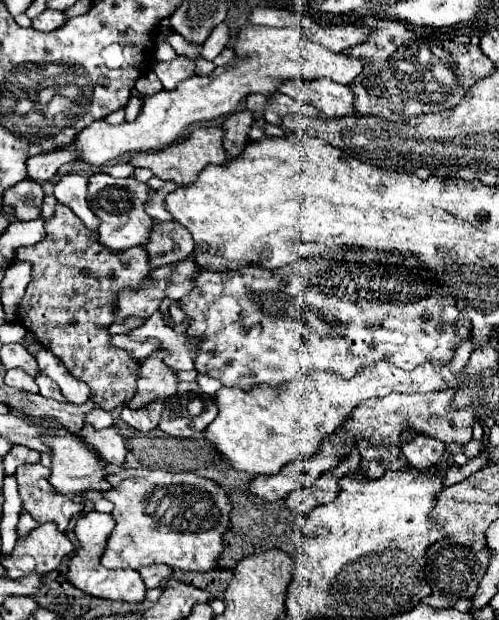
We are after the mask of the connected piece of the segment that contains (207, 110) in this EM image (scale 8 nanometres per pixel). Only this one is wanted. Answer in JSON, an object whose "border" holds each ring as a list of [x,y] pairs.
{"border":[[[245,26],[235,42],[237,58],[221,68],[215,68],[209,76],[193,76],[173,92],[161,90],[153,96],[143,96],[143,112],[133,122],[123,122],[119,126],[109,124],[105,118],[99,118],[87,130],[81,130],[69,146],[57,150],[69,150],[77,156],[77,160],[87,162],[93,168],[103,168],[113,160],[119,160],[137,152],[153,152],[171,146],[181,138],[185,128],[195,122],[215,120],[219,116],[229,116],[235,112],[241,100],[249,94],[271,96],[277,92],[281,82],[301,78],[331,78],[339,84],[351,84],[363,70],[361,58],[353,58],[349,54],[335,54],[321,44],[311,42],[299,28],[265,28],[265,26]]]}

